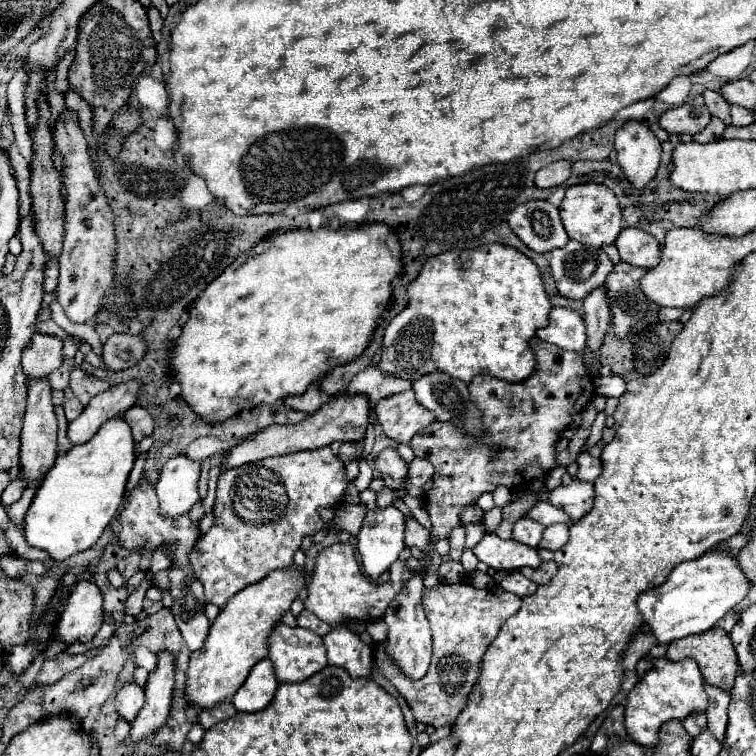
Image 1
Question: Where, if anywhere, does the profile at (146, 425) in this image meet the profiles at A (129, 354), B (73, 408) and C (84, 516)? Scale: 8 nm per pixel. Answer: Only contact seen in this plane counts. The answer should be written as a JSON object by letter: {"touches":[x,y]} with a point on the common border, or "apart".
{"A":"apart","B":"apart","C":{"touches":[129,427]}}

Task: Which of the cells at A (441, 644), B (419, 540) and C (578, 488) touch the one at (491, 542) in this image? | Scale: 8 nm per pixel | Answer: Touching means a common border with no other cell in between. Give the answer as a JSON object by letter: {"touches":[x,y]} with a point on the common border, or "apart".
{"A":"apart","B":"apart","C":"apart"}

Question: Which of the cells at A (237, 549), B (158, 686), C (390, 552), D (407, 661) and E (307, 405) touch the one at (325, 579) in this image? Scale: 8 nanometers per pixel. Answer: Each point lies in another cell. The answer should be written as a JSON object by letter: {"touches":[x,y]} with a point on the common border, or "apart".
{"A":"apart","B":"apart","C":{"touches":[362,568]},"D":{"touches":[395,594]},"E":"apart"}

